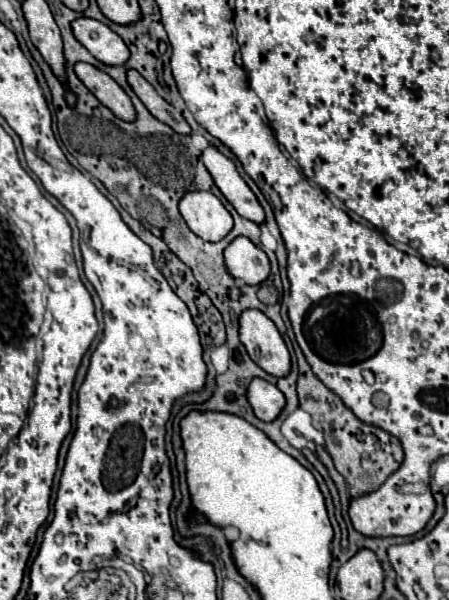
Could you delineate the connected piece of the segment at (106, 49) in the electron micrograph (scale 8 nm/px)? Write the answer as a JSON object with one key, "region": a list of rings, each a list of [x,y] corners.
{"region":[[[80,16],[72,20],[72,32],[76,40],[100,62],[108,66],[120,66],[128,60],[126,44],[106,24],[88,16]]]}

